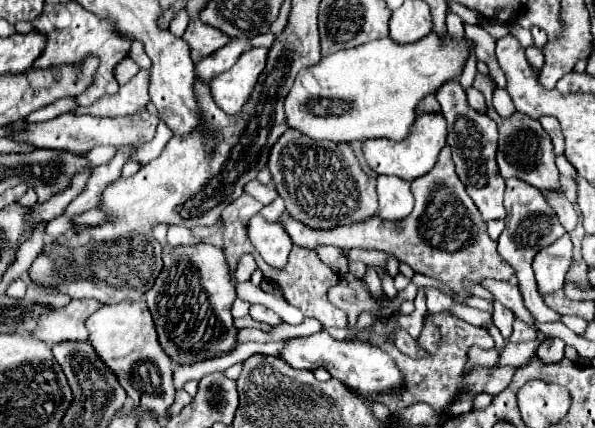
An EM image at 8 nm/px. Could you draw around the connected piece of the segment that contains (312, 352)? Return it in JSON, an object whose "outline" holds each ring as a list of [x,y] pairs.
{"outline":[[[319,331],[309,337],[297,337],[289,339],[281,357],[295,369],[319,369],[325,367],[331,377],[341,379],[345,385],[349,385],[353,391],[359,395],[385,395],[385,393],[395,393],[403,387],[403,375],[397,367],[397,363],[379,347],[369,341],[335,341],[329,333]]]}

